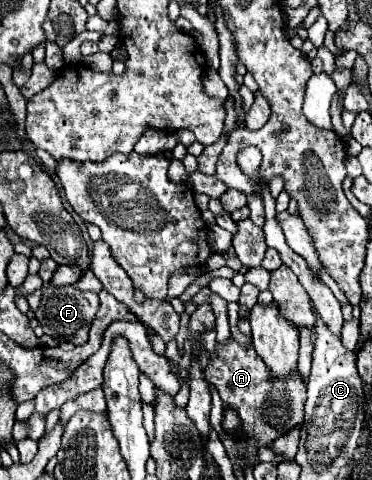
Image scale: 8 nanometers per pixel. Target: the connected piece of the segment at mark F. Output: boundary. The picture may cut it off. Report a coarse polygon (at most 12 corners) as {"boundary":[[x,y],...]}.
{"boundary":[[46,286],[36,310],[44,334],[80,346],[98,294]]}

